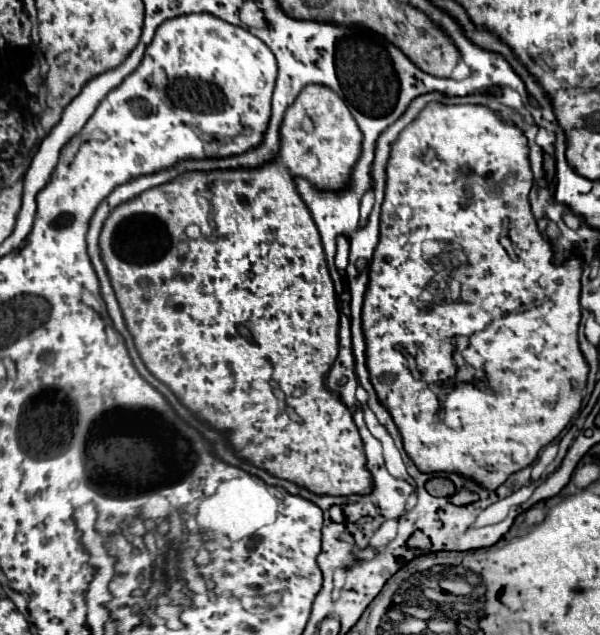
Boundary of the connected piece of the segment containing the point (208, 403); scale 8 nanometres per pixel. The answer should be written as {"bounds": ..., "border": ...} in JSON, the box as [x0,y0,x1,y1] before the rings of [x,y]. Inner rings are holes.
{"bounds":[99,85,373,495],"border":[[[309,85],[301,95],[295,99],[295,103],[285,113],[283,125],[281,125],[281,155],[277,157],[277,163],[267,163],[265,167],[257,167],[257,171],[213,171],[213,175],[181,175],[181,179],[153,187],[145,191],[145,195],[139,195],[137,199],[125,203],[125,207],[117,207],[113,215],[105,221],[103,233],[99,237],[101,255],[105,259],[105,267],[109,271],[109,277],[113,279],[113,289],[119,301],[119,307],[123,311],[125,323],[129,333],[135,339],[135,347],[145,363],[145,367],[171,391],[183,401],[185,407],[189,407],[193,413],[197,413],[203,421],[213,425],[215,429],[229,431],[229,441],[235,449],[235,453],[247,461],[251,461],[255,467],[261,467],[269,471],[275,477],[289,479],[301,487],[307,487],[313,493],[319,495],[351,495],[351,493],[371,493],[373,481],[369,479],[369,471],[365,471],[365,453],[361,451],[361,437],[357,433],[357,427],[353,423],[351,411],[341,401],[339,395],[331,393],[325,385],[327,373],[331,371],[331,365],[337,359],[339,351],[339,309],[335,299],[333,281],[327,269],[325,253],[321,249],[321,237],[317,235],[317,227],[313,227],[313,219],[309,219],[309,211],[305,203],[301,203],[301,197],[297,195],[293,187],[293,177],[305,177],[313,187],[321,191],[341,191],[351,181],[351,169],[361,157],[361,143],[363,133],[357,127],[353,115],[349,113],[343,99],[329,91],[329,87],[321,85]],[[205,193],[211,193],[211,199],[205,197]],[[187,225],[199,225],[201,237],[197,241],[183,241],[183,231]],[[177,275],[181,279],[201,283],[201,285],[179,285]]]}

